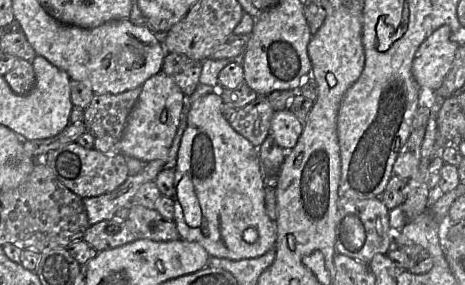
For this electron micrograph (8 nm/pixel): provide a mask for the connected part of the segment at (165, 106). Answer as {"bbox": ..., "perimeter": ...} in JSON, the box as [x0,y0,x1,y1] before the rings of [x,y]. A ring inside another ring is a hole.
{"bbox":[120,72,187,163],"perimeter":[[[163,72],[147,79],[120,137],[121,154],[146,163],[163,158],[174,140],[187,98],[174,80]]]}

